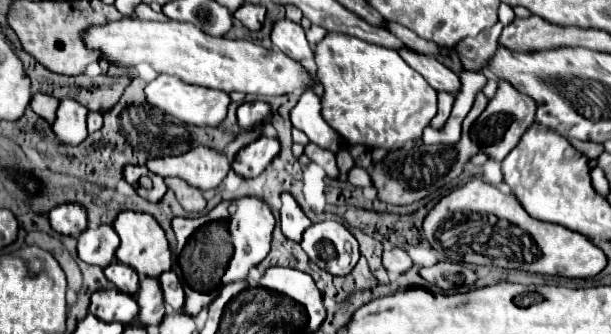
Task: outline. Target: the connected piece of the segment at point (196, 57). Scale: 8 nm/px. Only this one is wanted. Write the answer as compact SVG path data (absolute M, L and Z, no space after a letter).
M123 18L123 20L115 20L115 22L107 22L101 26L91 26L81 34L81 40L85 44L85 48L89 50L99 50L101 58L105 58L109 64L119 66L119 68L133 68L141 62L151 64L159 74L169 74L169 76L177 76L179 80L187 82L187 84L197 84L197 86L205 86L205 88L215 88L215 90L223 90L223 92L243 92L243 94L263 94L263 96L281 96L281 94L289 94L295 90L305 90L311 84L311 76L309 72L295 60L291 60L289 56L285 56L283 52L273 52L273 50L265 50L259 44L253 44L249 40L233 40L230 38L213 38L201 30L197 30L197 26L193 24L185 24L185 22L175 22L175 20L167 20L167 22L155 22L155 20L141 20L141 18Z

